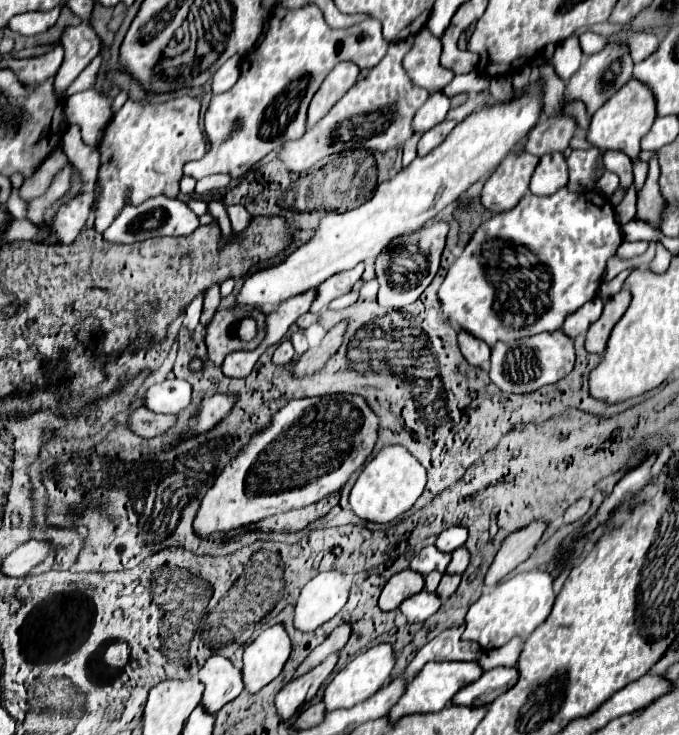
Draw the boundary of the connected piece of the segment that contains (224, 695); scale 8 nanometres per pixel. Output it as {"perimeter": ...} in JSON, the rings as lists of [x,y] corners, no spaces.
{"perimeter":[[[210,656],[206,664],[198,672],[198,680],[204,684],[204,696],[200,706],[210,714],[218,714],[218,710],[232,702],[244,688],[242,672],[232,666],[232,662],[224,656]]]}

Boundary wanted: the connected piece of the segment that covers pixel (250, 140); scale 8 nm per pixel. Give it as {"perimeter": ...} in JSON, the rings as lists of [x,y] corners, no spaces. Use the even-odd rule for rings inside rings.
{"perimeter":[[[314,4],[300,8],[300,10],[276,8],[270,14],[270,28],[268,28],[264,40],[242,58],[240,78],[238,78],[236,86],[232,86],[224,94],[212,96],[210,106],[206,110],[206,118],[204,118],[206,134],[210,140],[210,150],[206,152],[206,156],[200,162],[194,162],[194,164],[188,162],[183,167],[183,175],[196,176],[196,179],[201,179],[211,174],[228,174],[234,180],[244,176],[264,156],[282,148],[282,144],[304,136],[308,104],[332,66],[348,60],[348,62],[358,64],[360,70],[366,70],[366,68],[370,70],[380,64],[380,60],[386,56],[386,52],[388,52],[388,42],[382,38],[380,22],[374,18],[362,20],[362,22],[350,26],[348,30],[330,30],[322,18],[320,8],[316,8]],[[234,124],[240,124],[240,128],[232,134]]]}

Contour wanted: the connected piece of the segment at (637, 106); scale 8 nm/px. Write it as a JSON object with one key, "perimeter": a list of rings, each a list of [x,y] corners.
{"perimeter":[[[630,80],[626,86],[622,86],[594,116],[590,122],[588,130],[588,142],[594,144],[600,151],[620,150],[626,152],[633,162],[633,176],[635,189],[638,191],[642,188],[648,172],[647,162],[637,160],[640,152],[640,140],[642,136],[652,128],[656,120],[656,108],[654,108],[654,94],[646,84],[640,80]]]}

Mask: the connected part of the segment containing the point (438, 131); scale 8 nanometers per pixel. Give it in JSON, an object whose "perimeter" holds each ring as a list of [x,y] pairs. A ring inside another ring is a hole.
{"perimeter":[[[444,120],[442,124],[424,132],[420,142],[418,142],[418,156],[426,156],[430,150],[434,150],[438,144],[442,144],[442,140],[452,132],[454,126],[456,126],[454,120]]]}

